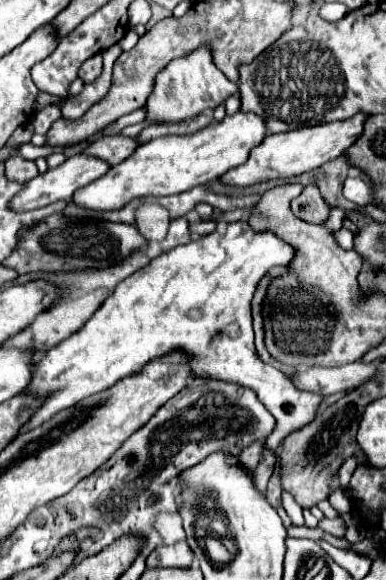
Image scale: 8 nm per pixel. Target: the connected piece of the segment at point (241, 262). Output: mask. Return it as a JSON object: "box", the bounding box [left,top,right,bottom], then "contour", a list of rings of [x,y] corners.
{"box":[20,222,322,452],"contour":[[[236,222],[228,224],[226,234],[212,232],[202,236],[196,242],[186,246],[178,246],[158,258],[154,258],[148,266],[128,276],[124,282],[118,284],[114,294],[94,312],[94,316],[70,338],[66,338],[56,348],[50,348],[42,360],[34,364],[32,384],[26,392],[34,392],[36,396],[46,396],[46,404],[30,418],[30,424],[22,428],[20,434],[40,426],[44,420],[54,416],[56,412],[74,406],[78,400],[88,398],[104,388],[110,388],[118,380],[132,376],[144,368],[150,360],[164,356],[168,352],[182,350],[190,356],[190,366],[196,376],[214,376],[216,380],[234,382],[246,388],[252,388],[260,402],[268,408],[268,412],[276,418],[274,432],[266,438],[266,450],[276,452],[278,444],[292,434],[294,430],[302,428],[310,420],[314,420],[316,410],[322,402],[322,394],[298,390],[290,376],[276,370],[274,366],[266,366],[254,348],[254,330],[252,330],[252,296],[258,282],[268,274],[274,266],[288,266],[294,258],[294,248],[280,240],[274,232],[256,232],[250,224]]]}

